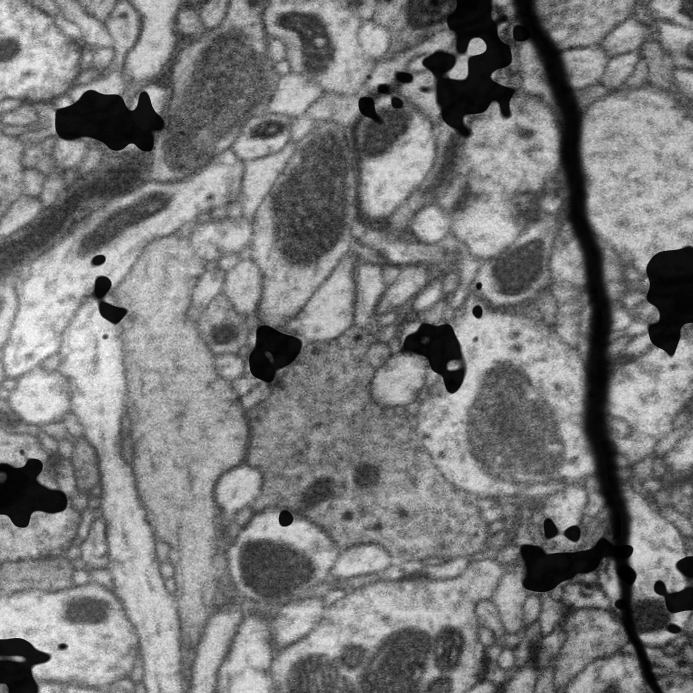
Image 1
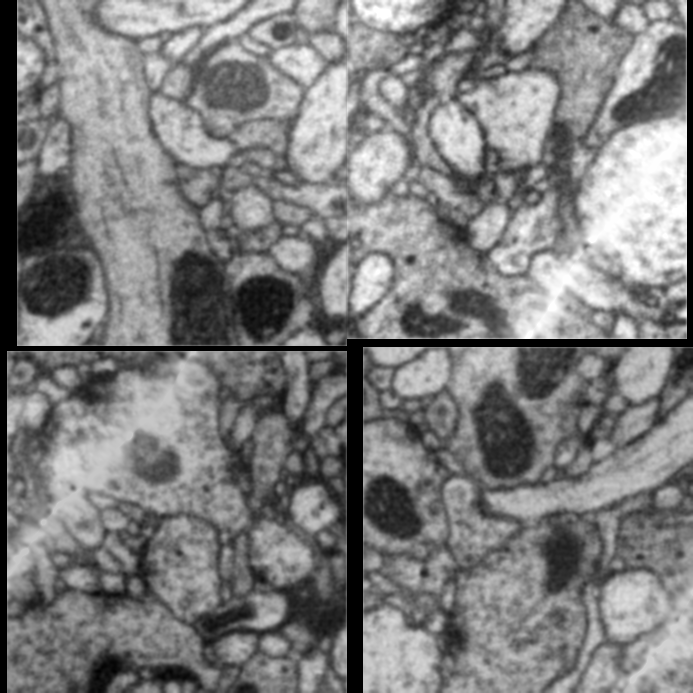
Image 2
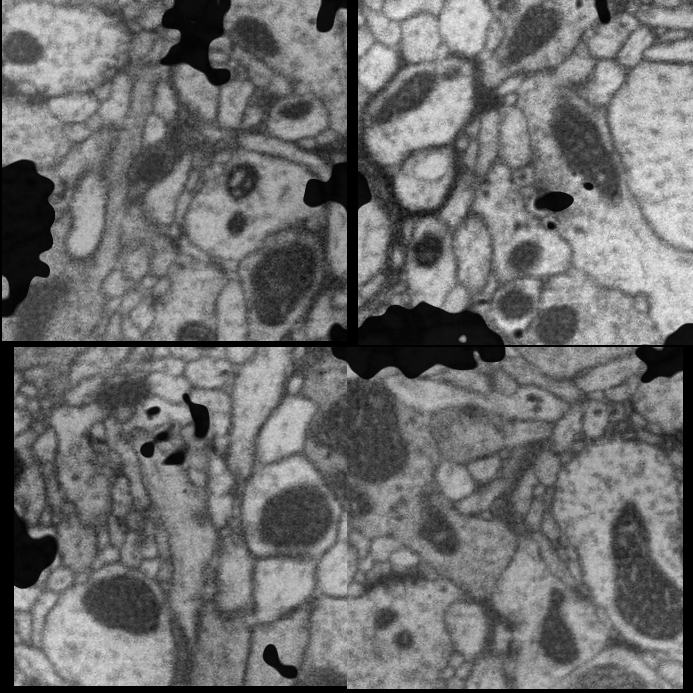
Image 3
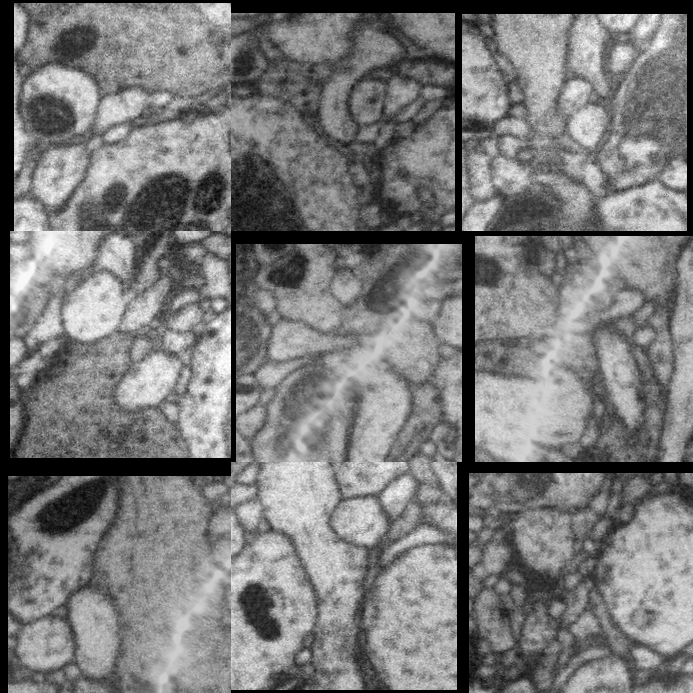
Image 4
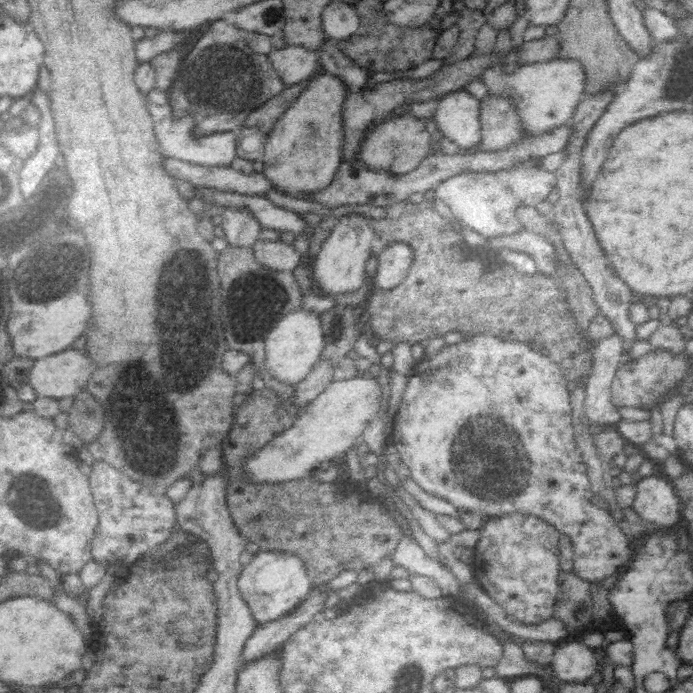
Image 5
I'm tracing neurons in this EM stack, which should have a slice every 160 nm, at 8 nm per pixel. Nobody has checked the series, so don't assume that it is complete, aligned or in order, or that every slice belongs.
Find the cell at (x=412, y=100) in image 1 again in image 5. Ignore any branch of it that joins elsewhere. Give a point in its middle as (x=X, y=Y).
(x=398, y=145)

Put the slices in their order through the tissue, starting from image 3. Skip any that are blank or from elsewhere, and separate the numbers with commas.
3, 1, 4, 5, 2

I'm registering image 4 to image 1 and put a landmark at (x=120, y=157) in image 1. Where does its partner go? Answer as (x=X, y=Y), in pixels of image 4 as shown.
(x=564, y=180)

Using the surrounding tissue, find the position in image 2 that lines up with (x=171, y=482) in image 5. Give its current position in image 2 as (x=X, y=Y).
(x=528, y=489)

